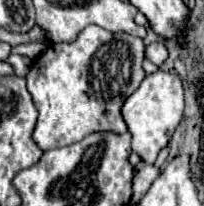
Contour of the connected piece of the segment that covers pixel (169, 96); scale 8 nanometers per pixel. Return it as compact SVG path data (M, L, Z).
M157 70L143 78L141 86L125 100L121 108L123 120L131 132L131 150L147 164L153 164L157 154L169 144L183 116L183 84L177 74Z

